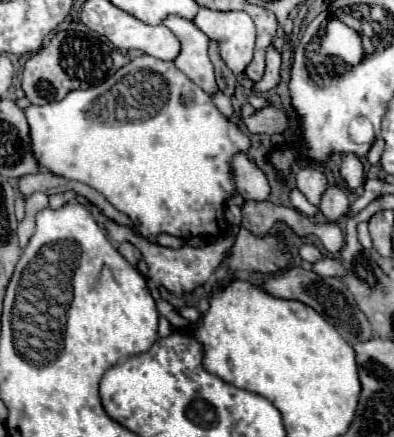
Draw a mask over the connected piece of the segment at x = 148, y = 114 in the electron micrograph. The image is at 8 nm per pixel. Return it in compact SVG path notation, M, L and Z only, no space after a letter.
M152 56L134 58L96 90L72 90L64 100L28 106L24 114L38 166L62 178L84 182L104 194L116 210L134 222L144 238L160 232L180 238L218 236L226 228L224 202L234 194L230 158L234 152L246 152L250 138L238 124L222 116L210 96L190 82L174 62Z

